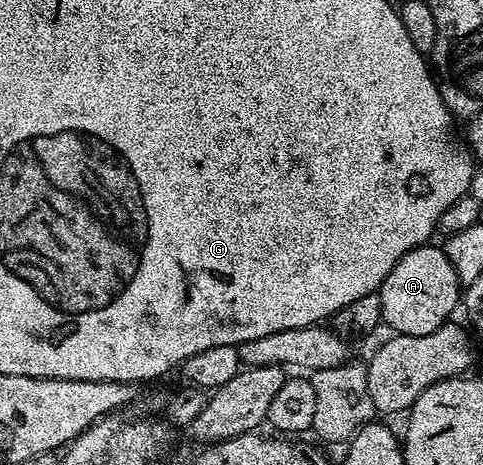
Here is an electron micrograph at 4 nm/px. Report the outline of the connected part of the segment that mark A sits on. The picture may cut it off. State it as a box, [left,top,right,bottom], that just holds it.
[380,244,463,336]

